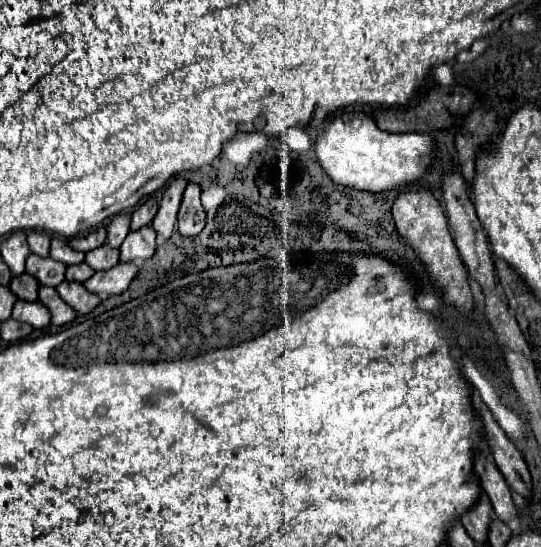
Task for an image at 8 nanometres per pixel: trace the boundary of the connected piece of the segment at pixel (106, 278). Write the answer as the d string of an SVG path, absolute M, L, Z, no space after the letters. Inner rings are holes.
M119 262L111 270L99 270L89 280L83 282L83 286L95 294L123 294L133 278L137 276L139 268L133 262Z

